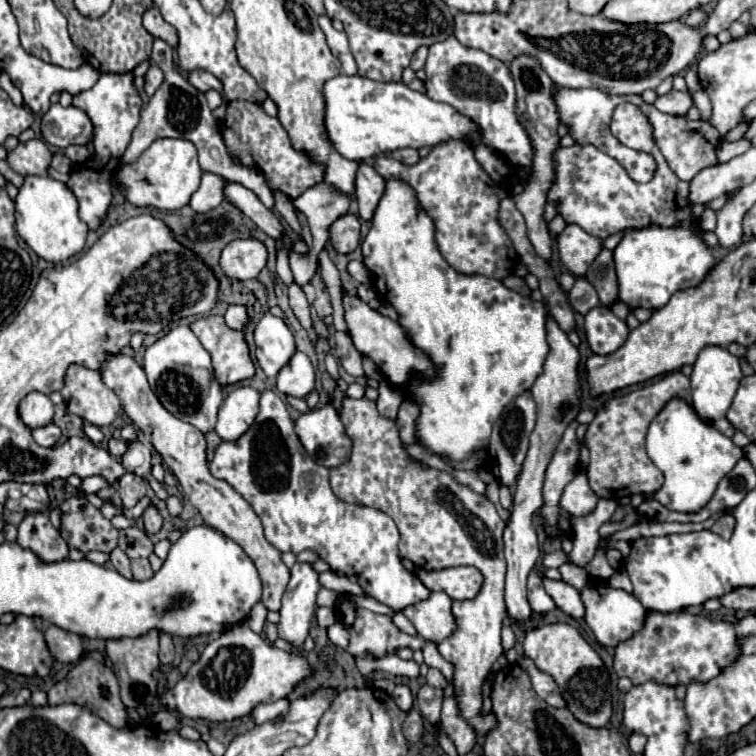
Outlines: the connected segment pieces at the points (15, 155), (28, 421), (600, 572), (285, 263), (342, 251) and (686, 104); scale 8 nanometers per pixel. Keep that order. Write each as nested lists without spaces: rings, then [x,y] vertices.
[[[31,139],[27,143],[19,143],[9,155],[9,167],[19,175],[45,175],[51,163],[51,149],[43,139]]]
[[[31,391],[19,403],[19,417],[31,429],[43,427],[53,419],[53,403],[45,393]]]
[[[597,549],[593,561],[591,561],[585,569],[587,569],[587,573],[589,573],[591,577],[597,577],[597,579],[609,579],[609,577],[615,573],[615,569],[611,569],[611,565],[607,563],[603,549]]]
[[[287,247],[277,249],[277,275],[285,285],[289,285],[293,281],[293,275],[289,269],[289,249]]]
[[[353,213],[341,215],[329,227],[329,241],[339,255],[349,255],[359,247],[361,239],[361,221]]]
[[[669,91],[663,97],[657,97],[657,101],[653,103],[661,113],[669,113],[669,115],[685,115],[687,109],[693,105],[693,99],[689,93],[683,91]]]

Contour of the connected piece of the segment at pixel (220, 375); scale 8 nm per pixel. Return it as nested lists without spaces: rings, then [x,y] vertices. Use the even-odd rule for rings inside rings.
[[[221,315],[201,317],[191,325],[203,347],[211,353],[213,369],[221,385],[237,383],[253,377],[255,367],[249,357],[249,349],[241,331],[225,327]]]

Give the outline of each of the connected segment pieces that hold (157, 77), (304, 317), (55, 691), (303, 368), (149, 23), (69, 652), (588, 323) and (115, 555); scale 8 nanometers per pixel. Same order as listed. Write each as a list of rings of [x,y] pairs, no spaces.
[[[151,63],[149,71],[145,73],[145,93],[151,97],[153,91],[161,85],[161,81],[163,81],[163,71],[155,63]]]
[[[289,285],[289,305],[291,305],[295,317],[301,321],[301,325],[307,329],[309,339],[315,341],[315,333],[313,333],[313,329],[311,329],[311,317],[309,317],[311,305],[309,305],[303,289],[293,289],[293,285]]]
[[[93,651],[91,655],[83,657],[77,667],[71,669],[71,673],[55,683],[49,693],[47,693],[47,703],[49,705],[61,705],[61,703],[75,703],[81,707],[97,707],[97,717],[107,721],[113,727],[127,727],[129,717],[125,715],[125,705],[119,699],[119,683],[117,677],[109,667],[103,665],[103,655],[99,651]]]
[[[295,351],[295,355],[289,359],[285,367],[281,367],[277,375],[277,389],[285,395],[305,397],[309,391],[313,391],[313,387],[315,387],[313,363],[305,353]]]
[[[151,7],[151,9],[147,9],[143,13],[143,27],[153,37],[159,37],[159,39],[167,41],[171,47],[177,45],[177,33],[175,33],[175,29],[169,23],[165,23],[165,19],[161,17],[161,13],[159,13],[157,7]]]
[[[49,625],[45,629],[45,641],[47,641],[53,657],[61,663],[79,661],[83,655],[83,637],[77,633],[61,631],[59,627]]]
[[[599,305],[585,315],[585,335],[593,353],[609,355],[625,343],[629,327],[609,307]]]
[[[115,547],[113,551],[111,551],[111,563],[113,563],[113,567],[115,567],[115,571],[119,571],[123,577],[127,577],[127,579],[133,579],[131,577],[131,565],[129,565],[129,557],[119,549],[119,547]]]

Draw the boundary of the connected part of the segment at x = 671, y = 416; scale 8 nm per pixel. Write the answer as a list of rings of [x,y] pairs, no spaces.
[[[671,399],[653,419],[647,431],[647,455],[663,471],[665,483],[653,495],[661,505],[679,513],[697,513],[713,497],[719,481],[741,459],[741,447],[719,433],[713,425],[703,423],[683,399]]]

